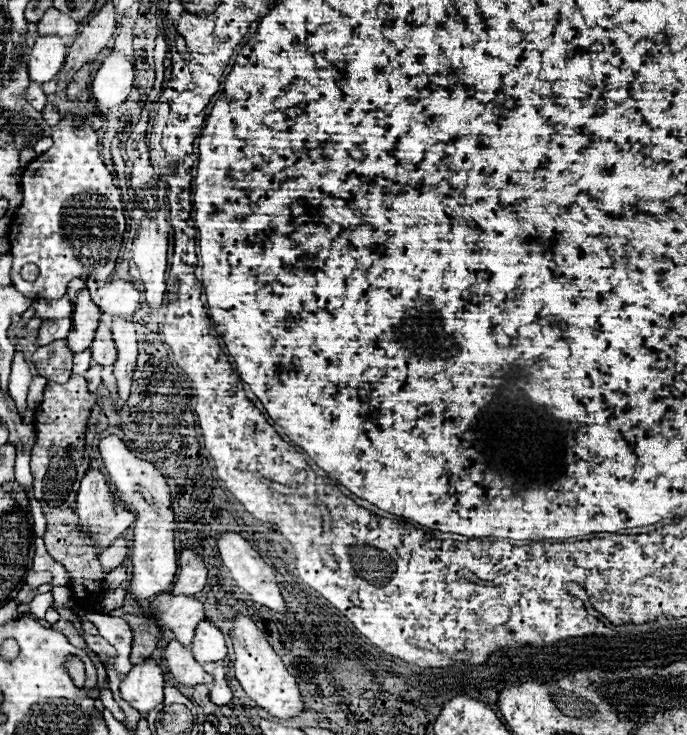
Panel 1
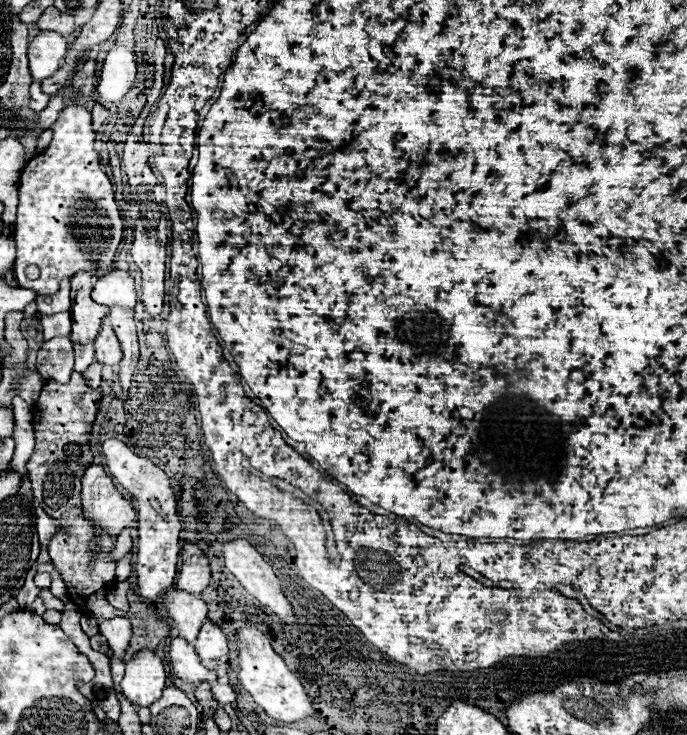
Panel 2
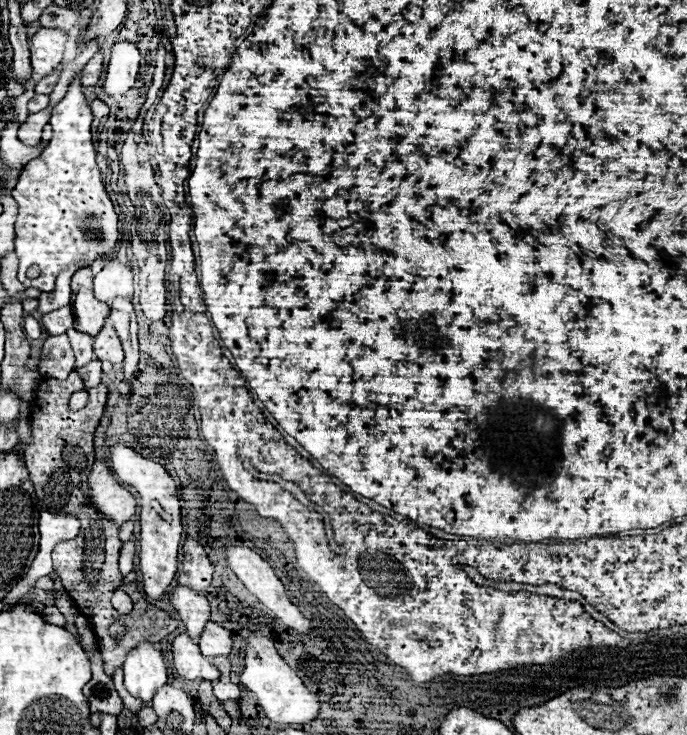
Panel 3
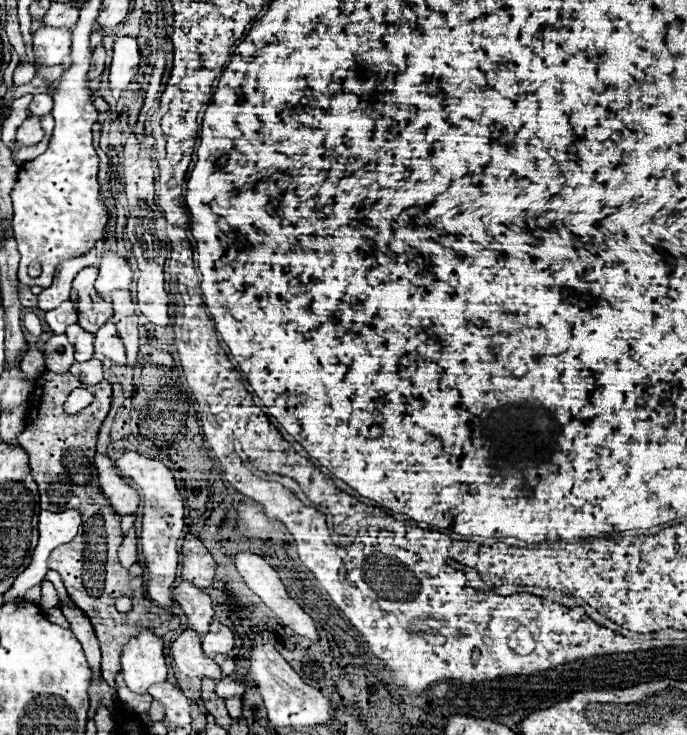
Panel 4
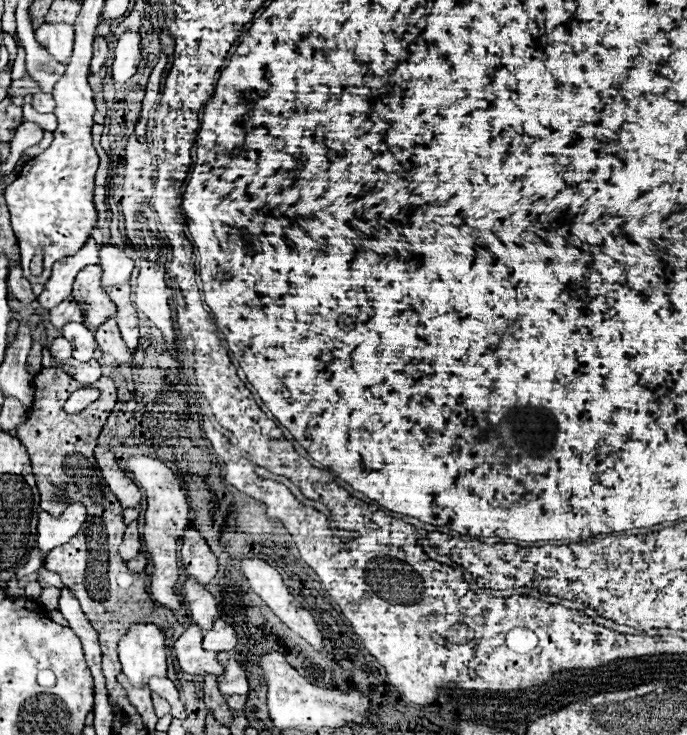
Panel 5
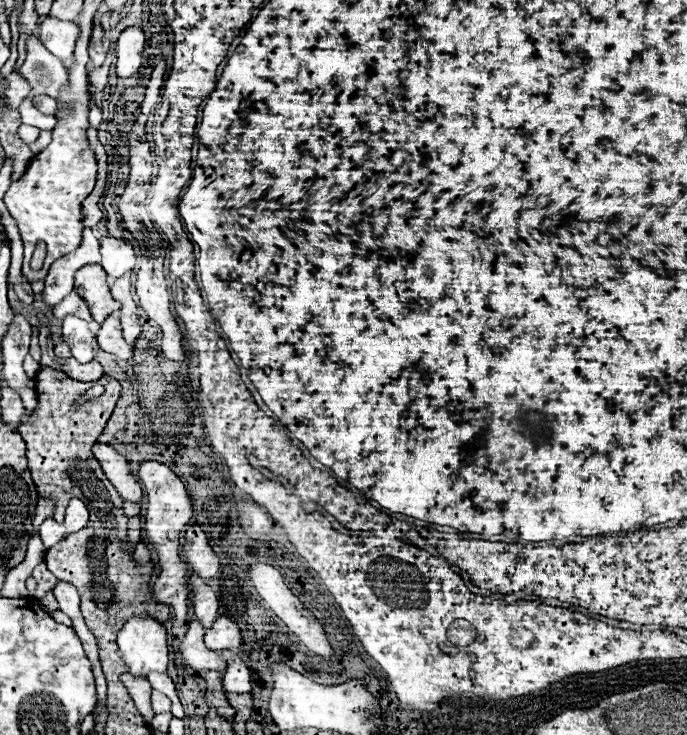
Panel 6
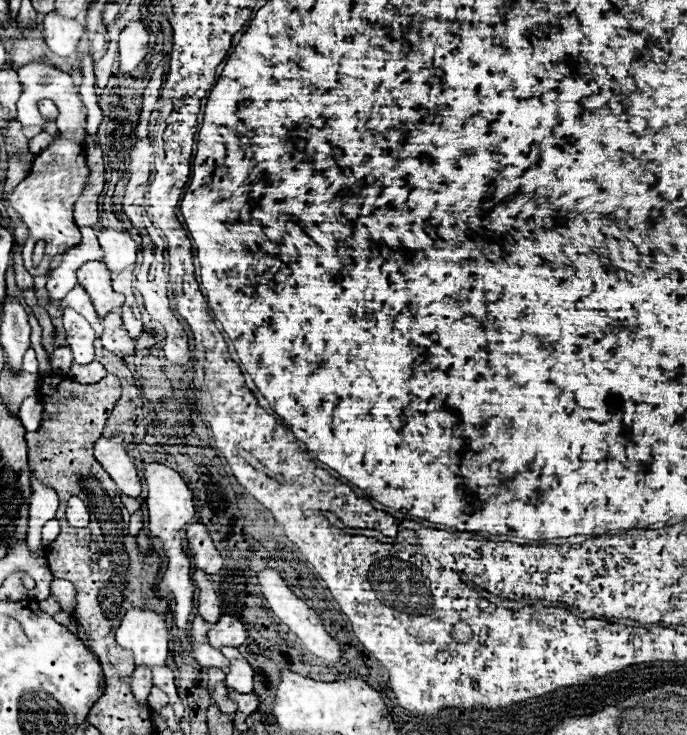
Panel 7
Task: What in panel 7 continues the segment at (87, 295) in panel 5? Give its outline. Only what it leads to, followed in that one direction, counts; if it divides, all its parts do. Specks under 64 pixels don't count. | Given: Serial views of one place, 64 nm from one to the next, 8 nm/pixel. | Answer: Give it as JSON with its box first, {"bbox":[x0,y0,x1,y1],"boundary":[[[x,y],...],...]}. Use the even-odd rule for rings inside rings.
{"bbox":[78,260,124,318],"boundary":[[[92,260],[92,262],[86,262],[84,266],[80,266],[78,282],[90,294],[92,304],[94,304],[96,312],[100,314],[100,318],[104,318],[104,314],[108,314],[124,304],[124,296],[112,290],[110,270],[100,260]]]}

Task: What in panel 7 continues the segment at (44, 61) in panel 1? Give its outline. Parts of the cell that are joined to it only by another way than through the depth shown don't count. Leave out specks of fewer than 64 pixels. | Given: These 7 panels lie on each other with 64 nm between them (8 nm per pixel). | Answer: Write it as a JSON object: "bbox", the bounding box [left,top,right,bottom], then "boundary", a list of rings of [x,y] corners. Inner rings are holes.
{"bbox":[42,12,84,56],"boundary":[[[50,12],[42,22],[42,32],[48,48],[62,56],[74,56],[78,42],[84,36],[84,26],[76,18],[64,18]]]}

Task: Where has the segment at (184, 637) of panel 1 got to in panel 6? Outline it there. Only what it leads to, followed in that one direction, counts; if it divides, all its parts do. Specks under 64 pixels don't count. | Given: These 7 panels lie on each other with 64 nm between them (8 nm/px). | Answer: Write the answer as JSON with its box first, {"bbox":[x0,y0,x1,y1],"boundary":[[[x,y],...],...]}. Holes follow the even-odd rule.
{"bbox":[190,574,218,628],"boundary":[[[192,574],[190,580],[190,604],[194,608],[194,618],[198,618],[204,628],[212,628],[212,624],[218,618],[218,598],[214,594],[214,590],[198,576]]]}

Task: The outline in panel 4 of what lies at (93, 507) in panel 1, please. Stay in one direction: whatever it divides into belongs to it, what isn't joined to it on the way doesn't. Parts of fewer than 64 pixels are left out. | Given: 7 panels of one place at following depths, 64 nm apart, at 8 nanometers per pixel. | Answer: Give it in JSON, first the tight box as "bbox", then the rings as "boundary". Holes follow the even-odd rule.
{"bbox":[94,452,140,516],"boundary":[[[96,452],[94,460],[96,460],[96,468],[98,468],[100,488],[104,490],[104,496],[112,502],[116,514],[122,514],[122,516],[134,514],[140,504],[138,492],[118,476],[110,456]]]}

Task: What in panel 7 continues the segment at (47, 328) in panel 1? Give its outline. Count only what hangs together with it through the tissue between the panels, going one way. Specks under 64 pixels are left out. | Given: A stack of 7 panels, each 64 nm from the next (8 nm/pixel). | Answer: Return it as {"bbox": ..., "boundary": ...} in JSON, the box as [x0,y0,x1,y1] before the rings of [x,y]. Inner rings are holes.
{"bbox":[60,284,100,324],"boundary":[[[76,284],[76,286],[66,294],[66,298],[64,298],[62,304],[60,304],[60,308],[68,308],[68,306],[72,306],[72,308],[78,310],[80,314],[84,314],[84,318],[88,318],[90,324],[98,324],[98,322],[100,322],[96,310],[94,310],[94,306],[92,306],[92,300],[88,298],[88,292],[86,292],[80,284]]]}

